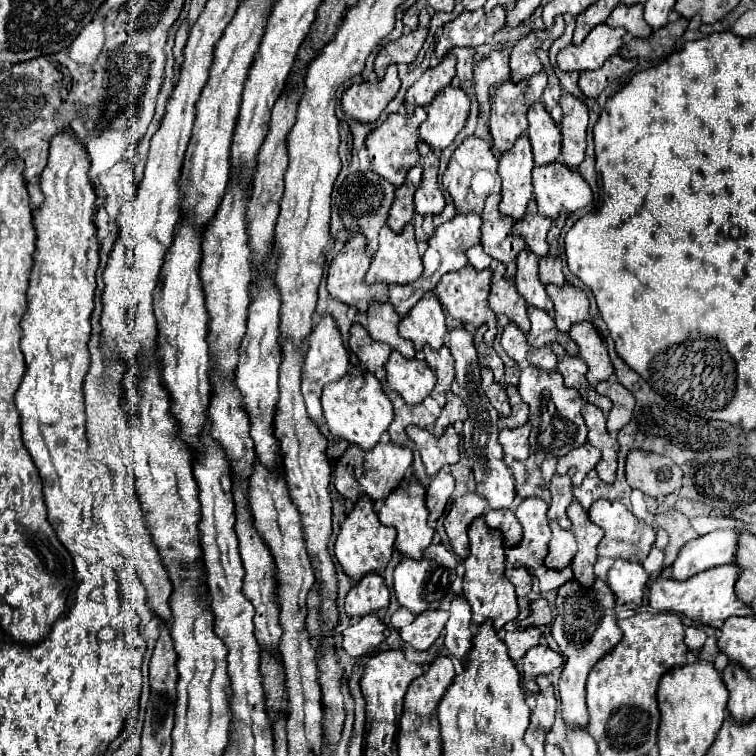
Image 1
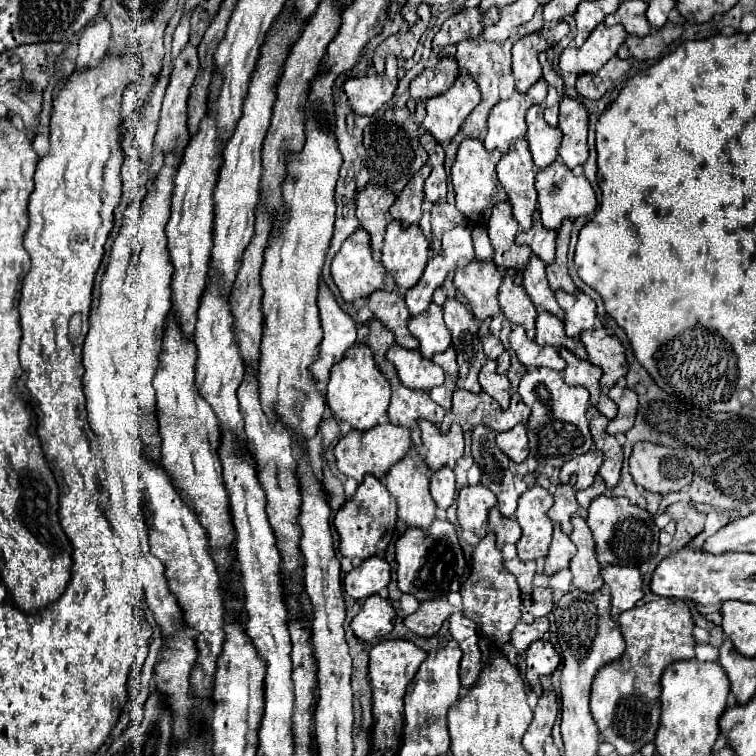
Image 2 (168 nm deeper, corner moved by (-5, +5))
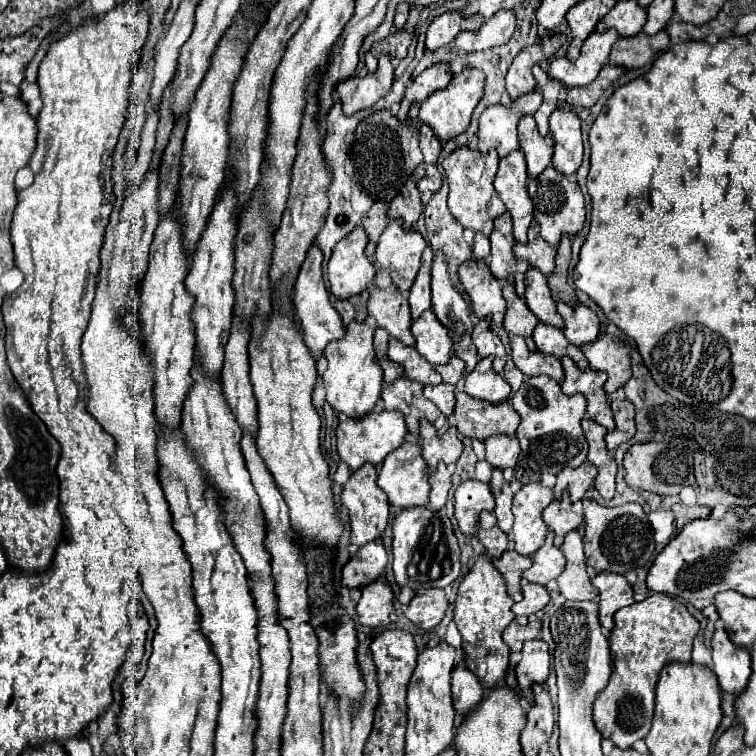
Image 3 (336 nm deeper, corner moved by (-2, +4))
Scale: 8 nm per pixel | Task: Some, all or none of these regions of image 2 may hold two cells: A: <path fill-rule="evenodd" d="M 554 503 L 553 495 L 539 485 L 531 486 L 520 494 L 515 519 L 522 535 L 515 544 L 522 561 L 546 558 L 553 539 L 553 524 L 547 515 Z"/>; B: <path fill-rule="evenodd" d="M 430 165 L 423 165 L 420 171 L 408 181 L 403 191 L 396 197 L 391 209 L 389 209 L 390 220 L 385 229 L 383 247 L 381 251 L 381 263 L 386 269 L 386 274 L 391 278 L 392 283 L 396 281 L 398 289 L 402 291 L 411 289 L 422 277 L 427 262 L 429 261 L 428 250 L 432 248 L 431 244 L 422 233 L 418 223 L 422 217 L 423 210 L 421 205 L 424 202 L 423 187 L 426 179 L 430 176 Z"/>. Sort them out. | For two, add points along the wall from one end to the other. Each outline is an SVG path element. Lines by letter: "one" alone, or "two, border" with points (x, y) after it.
A: one
B: two, border (390, 219), (397, 219), (403, 225), (417, 224)

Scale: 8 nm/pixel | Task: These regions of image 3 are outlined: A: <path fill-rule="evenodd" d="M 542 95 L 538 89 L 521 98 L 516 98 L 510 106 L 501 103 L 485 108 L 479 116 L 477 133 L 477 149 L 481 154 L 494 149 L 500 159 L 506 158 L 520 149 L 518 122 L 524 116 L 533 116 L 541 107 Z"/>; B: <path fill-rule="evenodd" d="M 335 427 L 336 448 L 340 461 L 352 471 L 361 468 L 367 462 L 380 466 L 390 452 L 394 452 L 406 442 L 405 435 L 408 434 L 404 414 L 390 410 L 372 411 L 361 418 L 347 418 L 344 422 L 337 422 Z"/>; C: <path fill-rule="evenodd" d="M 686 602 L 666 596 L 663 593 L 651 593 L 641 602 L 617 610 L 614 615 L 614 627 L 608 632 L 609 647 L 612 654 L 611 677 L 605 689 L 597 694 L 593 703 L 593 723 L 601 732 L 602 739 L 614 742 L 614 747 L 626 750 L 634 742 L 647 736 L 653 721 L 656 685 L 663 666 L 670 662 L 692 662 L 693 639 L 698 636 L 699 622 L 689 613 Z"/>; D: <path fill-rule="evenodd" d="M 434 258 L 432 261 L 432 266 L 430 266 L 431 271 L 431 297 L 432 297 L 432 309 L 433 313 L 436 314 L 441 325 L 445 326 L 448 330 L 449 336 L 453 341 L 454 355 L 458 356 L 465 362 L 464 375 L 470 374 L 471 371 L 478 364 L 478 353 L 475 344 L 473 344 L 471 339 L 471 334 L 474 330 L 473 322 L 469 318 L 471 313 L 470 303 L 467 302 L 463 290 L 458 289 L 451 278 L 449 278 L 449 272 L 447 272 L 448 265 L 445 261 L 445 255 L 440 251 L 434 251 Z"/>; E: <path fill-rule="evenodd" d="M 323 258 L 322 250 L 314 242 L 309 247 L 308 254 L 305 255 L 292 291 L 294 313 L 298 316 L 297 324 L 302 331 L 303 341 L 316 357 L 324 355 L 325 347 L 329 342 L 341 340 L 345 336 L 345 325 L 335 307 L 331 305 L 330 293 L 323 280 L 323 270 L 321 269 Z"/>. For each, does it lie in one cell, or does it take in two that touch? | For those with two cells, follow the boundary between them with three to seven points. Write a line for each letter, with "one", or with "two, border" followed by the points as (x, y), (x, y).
A: one
B: one
C: one
D: one
E: one

